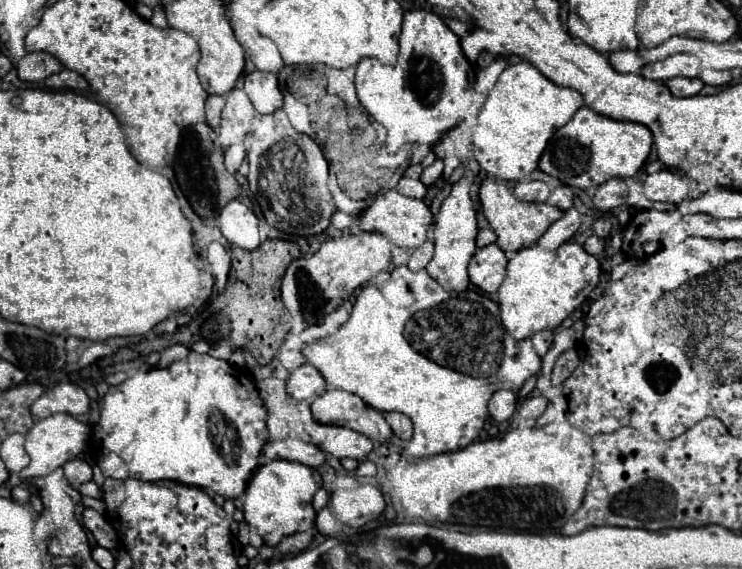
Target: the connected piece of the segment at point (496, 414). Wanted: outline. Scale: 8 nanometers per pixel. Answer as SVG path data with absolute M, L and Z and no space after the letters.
M500 389L492 395L490 403L488 403L488 411L494 419L498 421L506 421L514 409L516 409L516 401L518 401L518 395L514 391L508 391L508 389Z

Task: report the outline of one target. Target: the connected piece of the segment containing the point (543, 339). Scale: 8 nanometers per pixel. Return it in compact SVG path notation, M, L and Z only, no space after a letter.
M538 331L536 335L532 335L532 345L538 355L544 355L548 351L552 337L554 337L554 331Z

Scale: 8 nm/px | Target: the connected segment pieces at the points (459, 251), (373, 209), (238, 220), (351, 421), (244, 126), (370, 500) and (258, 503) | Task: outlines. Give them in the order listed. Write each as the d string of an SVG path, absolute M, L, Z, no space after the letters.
M460 179L452 183L450 195L442 201L440 211L434 217L434 259L428 263L426 271L436 279L444 289L448 291L464 291L468 287L468 261L476 249L476 213L472 209L472 199L470 199L470 185L466 179Z
M390 189L384 195L380 195L368 209L364 209L364 215L360 215L358 219L358 227L362 231L384 233L398 247L416 249L426 241L426 231L430 221L432 221L432 213L422 199L412 199L412 197L400 195L396 189Z
M230 201L218 215L218 227L222 235L236 247L256 249L260 245L258 217L242 201Z
M326 389L324 395L318 395L312 401L310 409L312 417L318 423L348 427L368 435L374 441L386 441L392 435L382 413L364 405L358 395L352 395L342 389Z
M234 87L224 95L226 107L222 111L222 121L218 127L218 143L226 149L234 143L240 143L246 135L252 133L252 121L256 117L256 109L252 107L248 95Z
M358 485L356 489L340 489L330 495L332 509L342 523L362 527L374 521L386 507L384 497L376 485Z
M272 459L266 465L258 467L248 481L244 491L244 519L250 525L250 531L260 535L266 545L276 547L286 535L296 531L306 531L314 525L316 511L312 507L312 497L320 489L320 475L316 469L306 467L296 461Z

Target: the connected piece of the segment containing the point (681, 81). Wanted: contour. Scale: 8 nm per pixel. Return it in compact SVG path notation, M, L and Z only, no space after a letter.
M674 77L674 79L666 81L666 85L672 91L672 95L678 95L678 97L698 95L700 89L704 87L704 83L700 79L688 79L688 77Z

